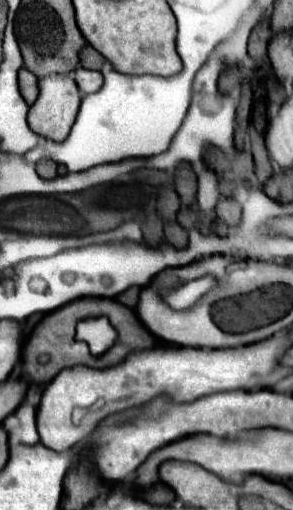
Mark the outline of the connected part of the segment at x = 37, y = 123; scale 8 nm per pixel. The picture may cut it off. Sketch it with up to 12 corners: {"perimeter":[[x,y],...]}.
{"perimeter":[[70,75],[40,79],[30,129],[64,141],[80,109]]}

